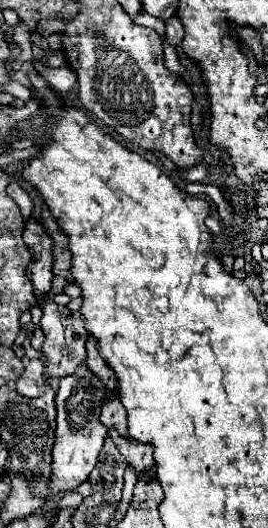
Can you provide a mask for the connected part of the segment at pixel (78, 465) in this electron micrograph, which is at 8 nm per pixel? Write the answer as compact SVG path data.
M81 365L75 375L59 379L59 391L55 397L57 403L57 429L55 429L55 445L51 451L53 467L51 467L51 485L47 493L47 501L55 497L59 491L75 491L81 483L87 481L89 473L95 469L97 455L103 447L103 439L107 435L107 427L99 421L99 411L103 405L105 385L99 377L93 377L87 365Z

